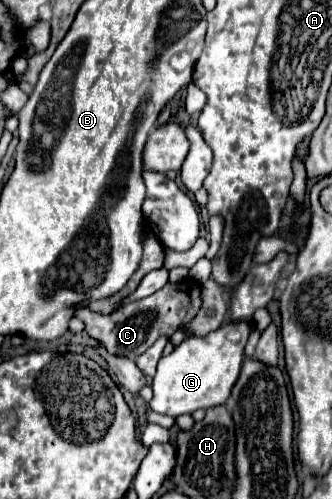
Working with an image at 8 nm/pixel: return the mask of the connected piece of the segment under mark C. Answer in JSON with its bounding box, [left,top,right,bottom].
[74,278,202,358]

